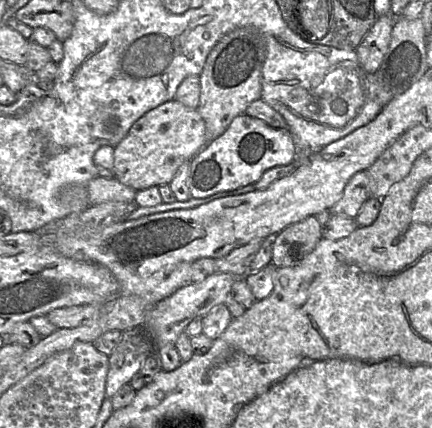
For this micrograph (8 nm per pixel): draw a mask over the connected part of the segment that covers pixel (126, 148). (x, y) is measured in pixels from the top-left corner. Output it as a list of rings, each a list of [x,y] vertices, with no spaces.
[[[175,99],[161,104],[139,118],[114,147],[115,179],[136,191],[169,184],[179,167],[185,162],[190,162],[206,146],[205,132],[205,122],[197,109],[188,108]]]

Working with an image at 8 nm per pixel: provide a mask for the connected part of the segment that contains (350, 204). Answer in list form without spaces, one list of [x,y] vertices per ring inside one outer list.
[[[365,170],[356,173],[349,179],[342,197],[329,209],[329,212],[331,215],[355,218],[369,197],[369,177]]]

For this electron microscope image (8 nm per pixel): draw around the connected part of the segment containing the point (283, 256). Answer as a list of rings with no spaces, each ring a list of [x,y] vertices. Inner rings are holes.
[[[310,216],[275,235],[271,264],[276,268],[299,264],[322,238],[322,228],[316,217]]]

